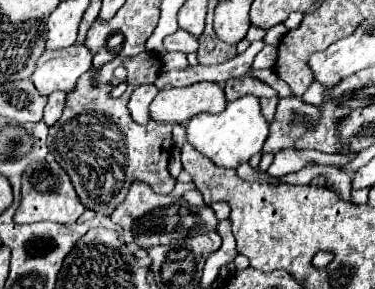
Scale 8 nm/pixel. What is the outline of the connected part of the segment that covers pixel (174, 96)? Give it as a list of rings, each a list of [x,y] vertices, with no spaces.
[[[201,81],[183,89],[171,87],[157,93],[151,101],[151,119],[155,121],[189,121],[197,113],[221,113],[227,107],[225,91],[219,83]]]

